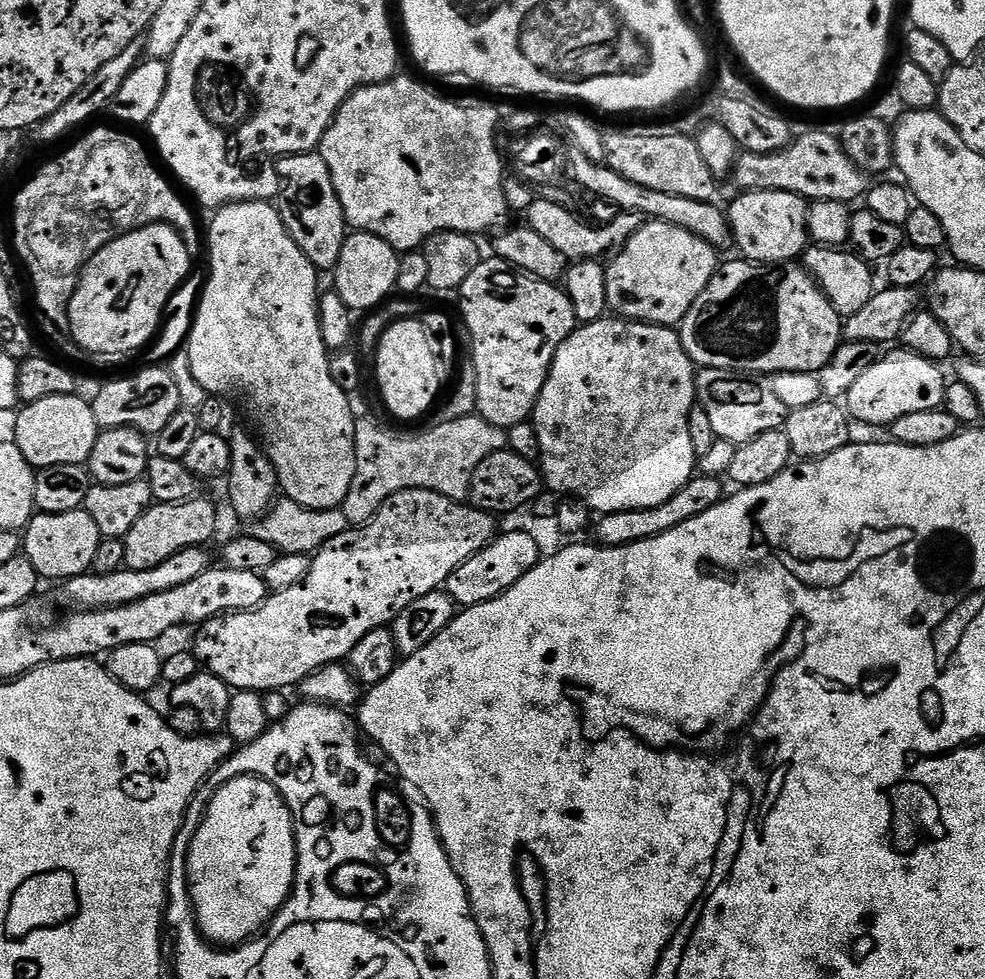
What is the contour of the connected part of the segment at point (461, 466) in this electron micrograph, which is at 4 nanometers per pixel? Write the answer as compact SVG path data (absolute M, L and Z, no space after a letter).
M480 415L458 418L454 422L437 423L436 428L424 432L421 436L395 436L368 420L361 419L356 426L356 469L354 482L350 482L350 494L346 494L342 510L346 514L349 525L363 526L376 515L380 507L396 492L407 488L425 488L431 492L442 494L451 500L461 502L468 500L468 491L474 478L474 470L490 458L490 454L503 452L508 446L508 433L505 429L494 426L483 420Z

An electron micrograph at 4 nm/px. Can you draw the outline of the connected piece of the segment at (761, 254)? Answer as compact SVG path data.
M766 190L765 192L745 192L741 191L739 193L740 197L733 202L732 205L727 205L726 211L728 214L728 224L732 227L732 239L734 241L735 247L740 247L740 252L742 255L748 259L748 262L755 262L760 266L773 266L772 264L784 264L787 265L789 262L796 262L803 257L806 249L809 247L810 241L808 238L808 205L809 201L805 200L804 197L798 194L790 194L789 192L779 192L778 190Z

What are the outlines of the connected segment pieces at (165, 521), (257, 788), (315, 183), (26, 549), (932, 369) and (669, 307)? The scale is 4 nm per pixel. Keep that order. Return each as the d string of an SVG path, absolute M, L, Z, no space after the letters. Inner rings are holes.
M200 499L183 500L181 504L153 503L152 507L146 510L146 514L142 514L138 522L134 522L134 530L130 530L130 534L123 539L126 550L125 565L134 570L150 570L150 566L166 562L166 558L170 558L170 554L178 554L178 550L207 545L209 543L207 540L216 532L216 508L210 501Z
M242 776L234 782L228 782L228 788L224 788L224 792L216 796L216 804L212 804L212 812L208 812L208 816L212 816L212 820L208 820L208 824L204 824L204 832L196 836L196 852L192 852L192 880L196 880L193 898L196 923L199 924L204 939L213 945L239 946L249 938L255 937L283 908L292 894L292 885L296 883L296 825L292 822L288 803L280 797L280 791L270 782L257 776Z
M315 151L302 152L298 156L283 157L276 164L276 172L282 181L278 207L286 230L315 268L335 269L342 254L346 221L326 162Z
M83 510L66 514L45 512L33 515L28 527L23 529L22 552L45 581L63 582L83 576L91 569L101 539L98 526L94 526L94 518L90 518L90 514Z
M897 347L897 352L885 351L854 386L850 386L846 397L846 411L853 421L861 420L864 424L884 424L890 426L898 422L898 418L904 417L905 414L922 414L926 410L937 410L944 403L944 390L946 379L944 372L939 363L934 360L927 360L925 356L918 355L917 352L910 352L907 348Z
M645 223L625 240L623 248L607 265L606 294L609 309L617 317L638 320L645 324L679 325L694 306L698 294L713 283L717 249L706 241L673 224Z

